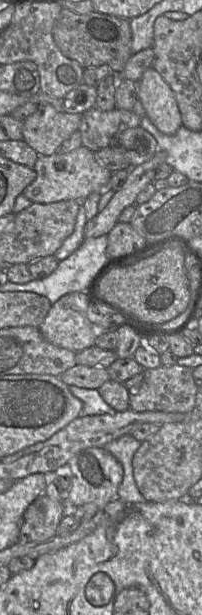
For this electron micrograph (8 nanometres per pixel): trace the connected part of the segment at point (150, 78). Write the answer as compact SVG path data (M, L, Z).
M153 67L137 82L137 99L160 132L174 135L183 125L175 93Z

